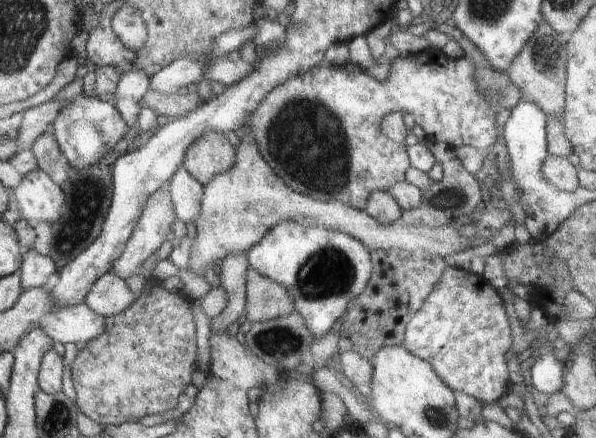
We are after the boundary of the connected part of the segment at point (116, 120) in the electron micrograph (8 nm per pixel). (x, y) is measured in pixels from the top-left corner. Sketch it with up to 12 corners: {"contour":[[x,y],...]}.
{"contour":[[81,94],[53,120],[66,162],[87,167],[129,126],[114,103]]}

